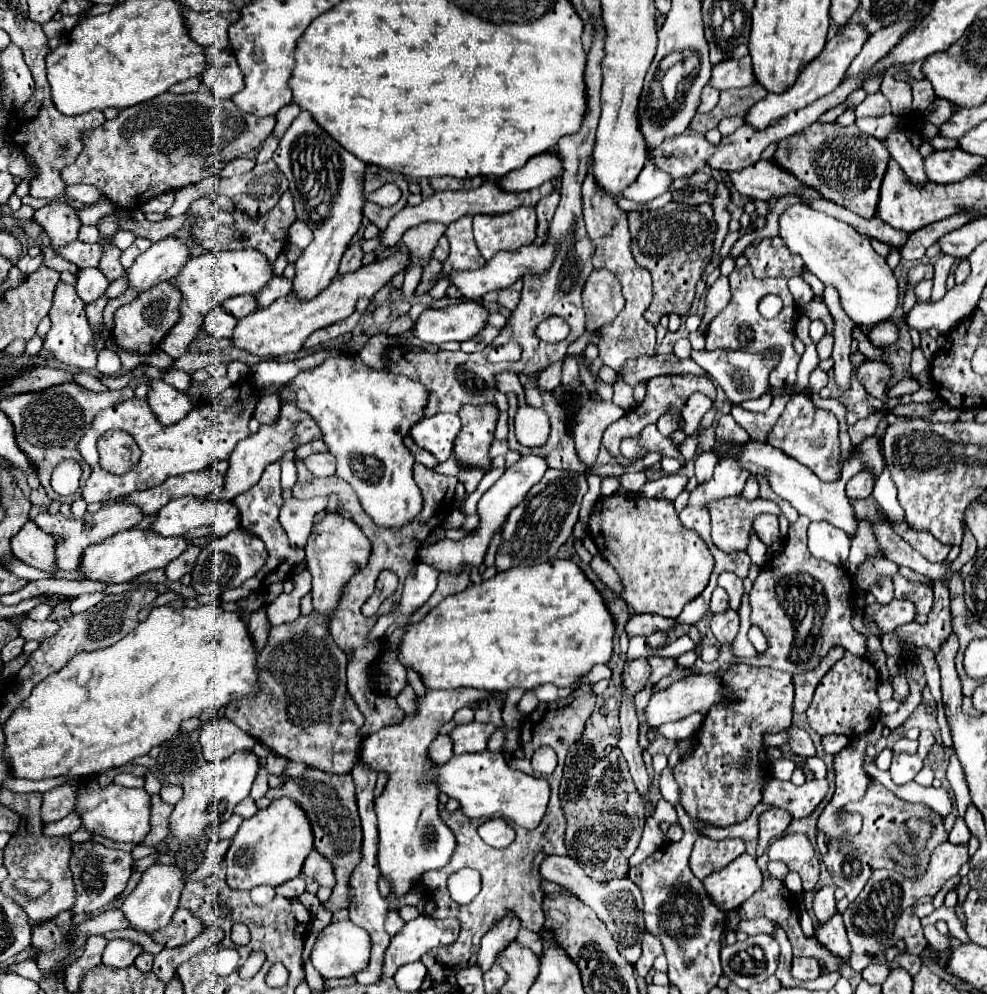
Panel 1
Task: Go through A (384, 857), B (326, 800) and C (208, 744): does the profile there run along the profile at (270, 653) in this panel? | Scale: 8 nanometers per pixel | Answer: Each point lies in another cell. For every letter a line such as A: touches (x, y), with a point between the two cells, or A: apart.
A: touches (359, 748)
B: touches (331, 773)
C: touches (240, 728)

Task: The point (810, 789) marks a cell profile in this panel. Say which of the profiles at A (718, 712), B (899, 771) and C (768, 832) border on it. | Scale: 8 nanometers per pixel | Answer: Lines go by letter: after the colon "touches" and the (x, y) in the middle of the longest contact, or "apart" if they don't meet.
A: touches (761, 789)
B: apart
C: touches (783, 809)

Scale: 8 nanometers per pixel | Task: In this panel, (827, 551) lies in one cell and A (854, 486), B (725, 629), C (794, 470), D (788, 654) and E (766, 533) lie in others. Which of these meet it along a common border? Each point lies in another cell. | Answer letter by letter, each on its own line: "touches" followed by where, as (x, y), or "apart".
A: apart
B: apart
C: touches (834, 525)
D: touches (813, 555)
E: apart

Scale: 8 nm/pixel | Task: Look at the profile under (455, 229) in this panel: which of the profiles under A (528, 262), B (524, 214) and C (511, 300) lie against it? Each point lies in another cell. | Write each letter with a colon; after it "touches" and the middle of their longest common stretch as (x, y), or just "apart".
A: touches (465, 270)
B: touches (475, 241)
C: apart

